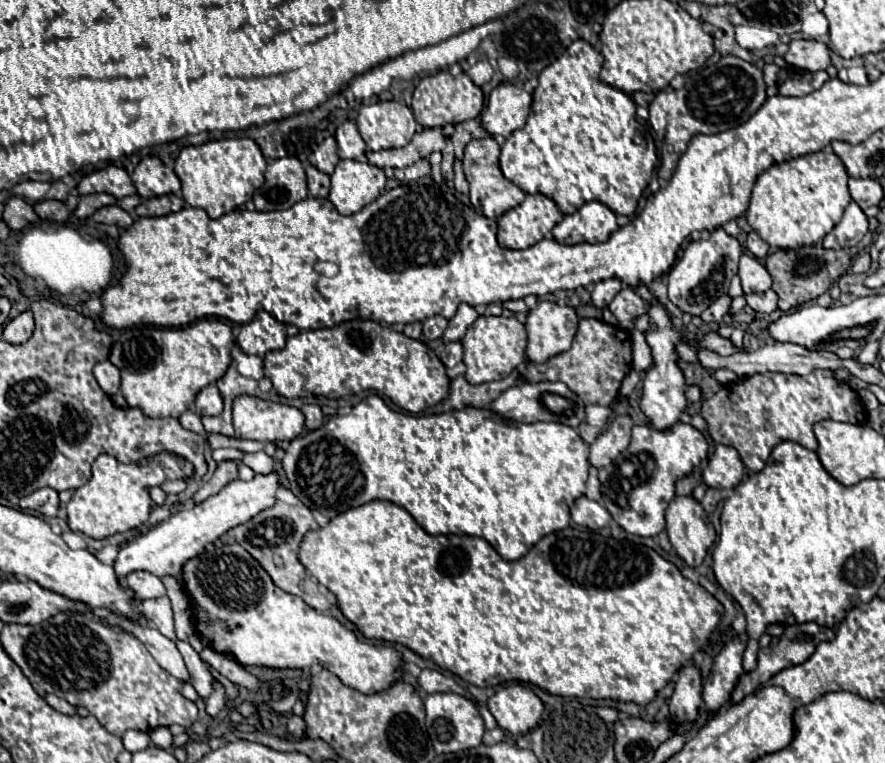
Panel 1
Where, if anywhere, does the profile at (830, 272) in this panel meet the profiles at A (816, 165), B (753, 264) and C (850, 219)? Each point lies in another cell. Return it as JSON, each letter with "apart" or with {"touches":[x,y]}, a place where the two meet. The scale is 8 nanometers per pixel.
{"A":{"touches":[796,247]},"B":{"touches":[770,276]},"C":{"touches":[834,248]}}

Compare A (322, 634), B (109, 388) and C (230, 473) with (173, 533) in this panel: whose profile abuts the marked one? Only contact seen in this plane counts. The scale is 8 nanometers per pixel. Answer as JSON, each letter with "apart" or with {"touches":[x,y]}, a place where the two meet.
{"A":{"touches":[192,557]},"B":"apart","C":{"touches":[218,492]}}

